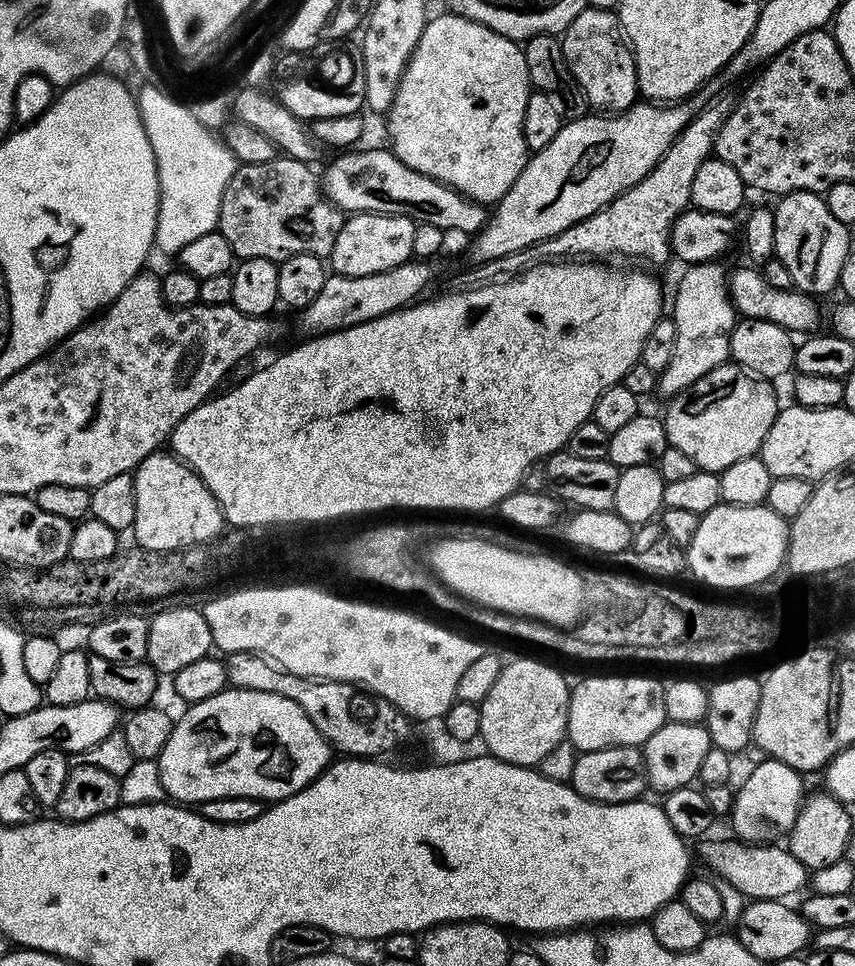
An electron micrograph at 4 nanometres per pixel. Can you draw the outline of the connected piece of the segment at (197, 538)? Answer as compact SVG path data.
M168 450L151 452L145 460L134 469L133 490L137 510L131 526L131 535L136 535L135 543L141 548L154 551L178 551L180 548L190 547L192 544L212 542L216 535L223 533L226 528L224 511L220 503L214 498L202 478L192 468L188 467L179 456Z

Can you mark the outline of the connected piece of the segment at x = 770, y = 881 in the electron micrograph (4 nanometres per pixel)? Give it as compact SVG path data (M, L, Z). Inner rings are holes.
M703 839L700 856L709 868L724 878L738 893L748 900L789 899L788 896L806 888L810 874L787 847L775 844L755 844L741 840Z

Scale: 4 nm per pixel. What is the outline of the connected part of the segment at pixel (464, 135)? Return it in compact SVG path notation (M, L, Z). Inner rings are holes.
M447 14L448 16L434 15L427 21L425 28L422 30L418 44L414 46L413 54L408 60L398 90L394 94L392 104L386 113L388 119L388 136L392 139L390 151L406 166L434 178L438 182L448 185L450 188L461 192L468 200L473 200L476 204L485 206L495 206L503 196L508 193L510 186L522 174L530 155L529 148L523 138L523 116L526 114L527 100L532 95L534 89L532 79L526 70L526 58L524 57L523 47L517 41L506 38L494 30L490 30L485 24L479 24L477 20L468 20L465 16Z

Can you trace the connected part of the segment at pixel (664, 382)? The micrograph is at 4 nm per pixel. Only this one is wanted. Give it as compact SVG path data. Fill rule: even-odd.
M709 262L685 267L684 277L676 288L676 301L670 304L670 319L678 330L676 349L670 357L670 366L658 376L658 392L664 398L677 396L691 384L698 382L702 374L710 374L719 364L729 359L728 343L738 313L728 297L726 268L723 263Z

